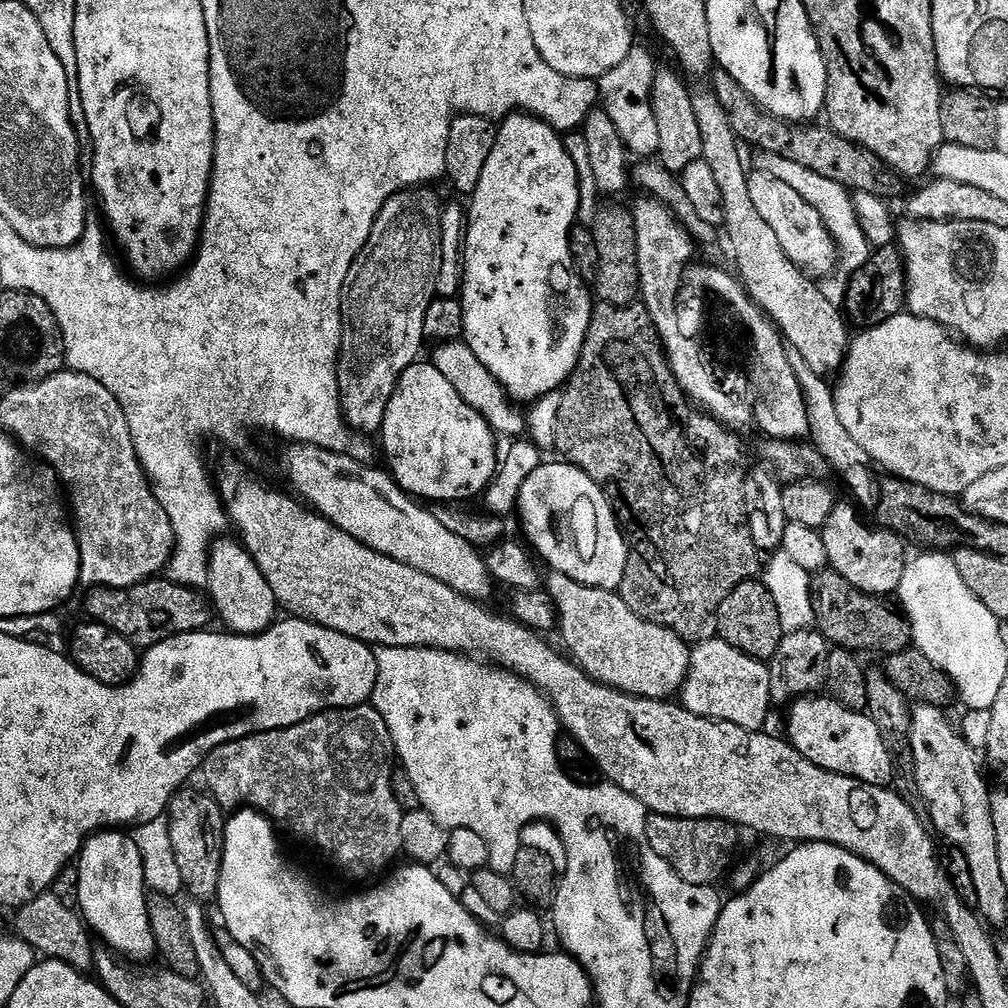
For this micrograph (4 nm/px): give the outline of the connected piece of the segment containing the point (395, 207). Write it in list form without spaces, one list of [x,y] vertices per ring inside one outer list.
[[[417,186],[390,197],[386,206],[382,206],[382,210],[376,216],[374,230],[370,230],[370,238],[366,242],[366,246],[358,254],[358,258],[354,258],[354,266],[350,266],[350,274],[346,274],[344,297],[340,307],[344,311],[344,341],[340,347],[340,363],[336,365],[336,373],[338,374],[338,390],[340,391],[340,408],[344,411],[344,423],[357,434],[379,433],[383,429],[386,406],[390,406],[390,398],[394,394],[402,374],[421,359],[420,347],[426,344],[424,335],[426,310],[430,310],[430,302],[436,299],[438,295],[436,287],[440,284],[440,271],[444,268],[444,212],[440,209],[439,194],[431,192],[432,190],[428,186]]]

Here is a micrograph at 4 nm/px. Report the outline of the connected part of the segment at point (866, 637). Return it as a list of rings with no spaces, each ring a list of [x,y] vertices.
[[[823,570],[815,573],[812,581],[812,601],[814,602],[814,614],[816,615],[815,627],[828,640],[829,645],[837,649],[848,649],[855,654],[862,652],[884,652],[891,654],[893,652],[905,652],[913,643],[912,625],[908,622],[908,617],[903,611],[894,609],[888,605],[887,599],[879,596],[871,596],[846,582],[842,574],[831,570]]]

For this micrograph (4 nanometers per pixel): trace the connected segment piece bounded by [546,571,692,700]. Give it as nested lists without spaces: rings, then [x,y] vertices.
[[[549,571],[546,576],[546,591],[548,597],[554,602],[558,613],[558,636],[564,639],[567,655],[587,674],[591,680],[597,680],[598,683],[604,684],[607,688],[617,688],[619,692],[624,692],[628,696],[645,696],[648,700],[668,700],[675,697],[680,689],[684,687],[684,679],[688,676],[690,670],[690,662],[692,661],[692,648],[688,641],[683,640],[678,634],[674,634],[674,630],[658,626],[654,622],[650,622],[646,618],[642,618],[638,614],[634,614],[634,610],[630,610],[626,606],[626,602],[620,597],[619,591],[610,588],[591,588],[582,582],[574,582],[574,578],[566,578],[566,574],[561,572]]]

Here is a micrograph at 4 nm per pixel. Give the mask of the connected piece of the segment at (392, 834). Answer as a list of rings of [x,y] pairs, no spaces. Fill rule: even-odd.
[[[371,706],[358,708],[335,708],[332,712],[319,712],[306,722],[298,722],[298,726],[290,726],[282,730],[270,730],[259,732],[253,736],[247,736],[234,742],[226,742],[217,748],[204,759],[202,765],[202,777],[208,785],[207,791],[216,799],[216,803],[224,810],[240,810],[247,806],[249,809],[264,813],[269,820],[277,825],[285,824],[293,828],[300,836],[312,840],[316,848],[324,856],[329,856],[338,867],[352,876],[368,876],[371,872],[380,872],[392,859],[402,852],[402,818],[405,811],[400,808],[395,798],[394,786],[391,784],[392,771],[394,769],[394,749],[392,746],[392,735],[378,710]]]

